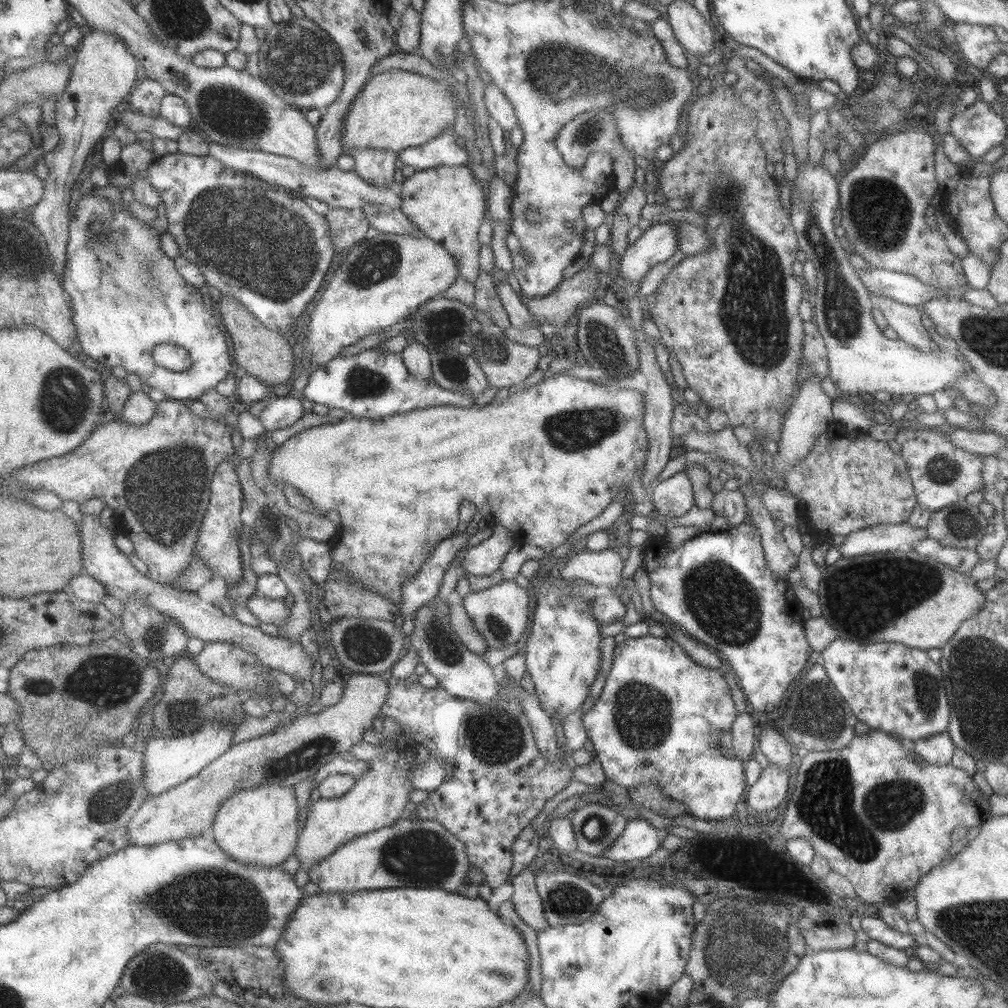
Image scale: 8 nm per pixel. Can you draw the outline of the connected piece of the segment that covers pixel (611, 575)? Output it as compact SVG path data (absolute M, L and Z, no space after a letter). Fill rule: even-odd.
M615 545L597 552L584 549L573 557L567 557L561 568L561 576L568 581L585 580L602 590L620 584L624 555Z

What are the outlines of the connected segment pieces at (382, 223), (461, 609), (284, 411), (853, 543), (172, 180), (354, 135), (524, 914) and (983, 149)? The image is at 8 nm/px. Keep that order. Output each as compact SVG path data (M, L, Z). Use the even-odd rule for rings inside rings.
M368 205L363 210L366 212L371 226L380 233L412 238L424 237L424 233L417 228L417 223L412 222L401 209L392 210L390 207L382 205Z
M463 602L451 603L451 622L459 638L476 654L483 655L490 648L489 642L479 632L473 617L465 609Z
M289 394L269 403L258 416L267 431L279 430L293 426L305 414L303 397L300 394Z
M907 522L894 525L873 525L864 529L853 530L851 534L843 537L842 543L839 546L835 546L835 548L840 552L841 557L856 557L897 549L910 550L915 542L919 542L925 537L927 537L926 529L921 527L915 528Z
M179 151L153 160L148 180L165 203L167 232L179 245L180 256L199 265L208 285L222 294L235 296L269 329L281 334L289 332L321 290L333 264L335 248L329 222L296 192L258 180L254 175L236 172L224 164L211 154L202 157Z
M393 69L375 75L345 116L343 148L359 147L397 151L421 146L455 126L457 104L448 87L427 75Z
M523 870L511 880L511 884L514 887L511 900L519 917L536 932L545 931L550 924L537 889L536 875L529 870Z
M978 97L960 114L951 115L948 132L957 138L970 156L979 160L988 150L1005 140L1006 124L999 113Z

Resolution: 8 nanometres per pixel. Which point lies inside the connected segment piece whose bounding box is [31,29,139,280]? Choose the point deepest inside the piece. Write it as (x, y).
(105, 70)

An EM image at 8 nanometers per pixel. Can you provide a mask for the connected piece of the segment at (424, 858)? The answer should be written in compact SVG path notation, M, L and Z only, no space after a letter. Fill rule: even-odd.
M412 815L345 843L337 852L311 867L309 880L325 893L435 887L465 896L477 896L476 886L469 885L467 881L469 870L471 863L463 840L437 820L421 819Z

